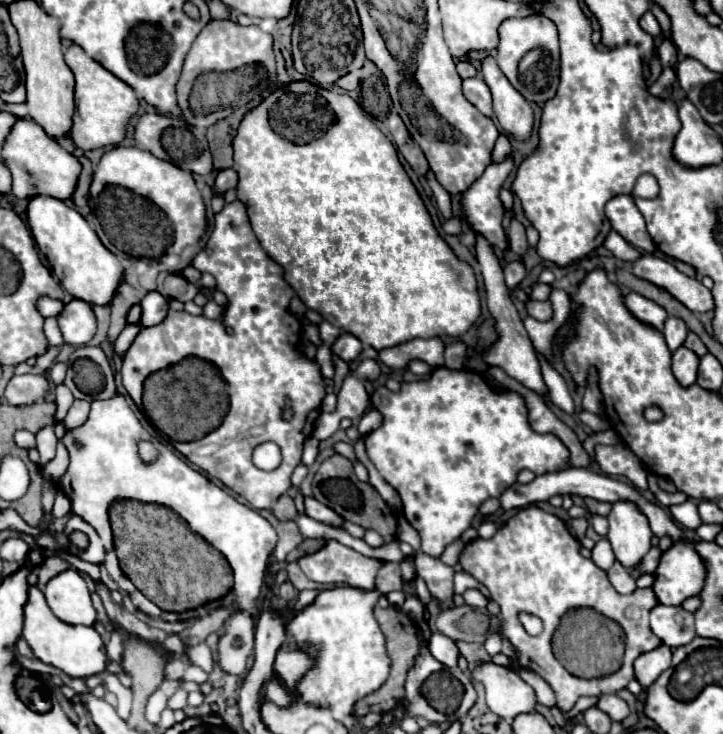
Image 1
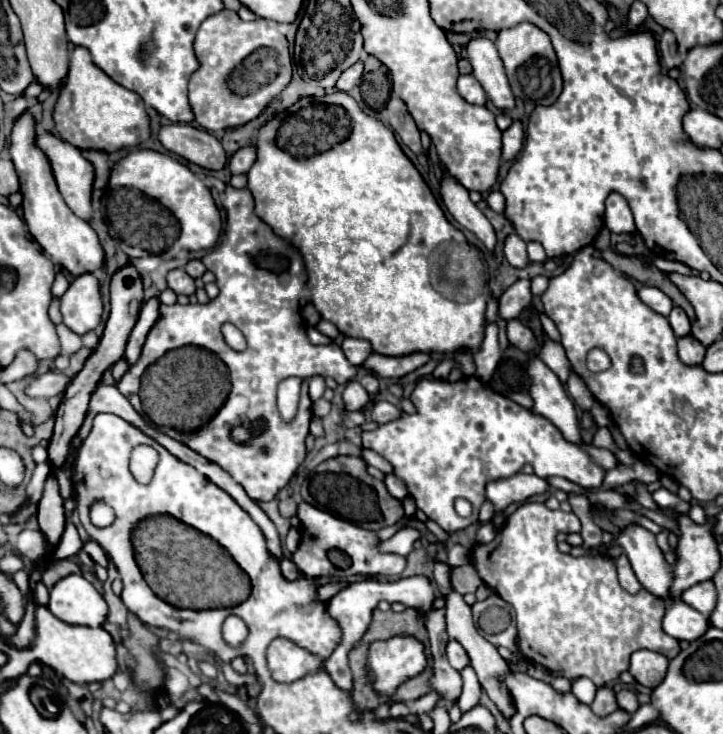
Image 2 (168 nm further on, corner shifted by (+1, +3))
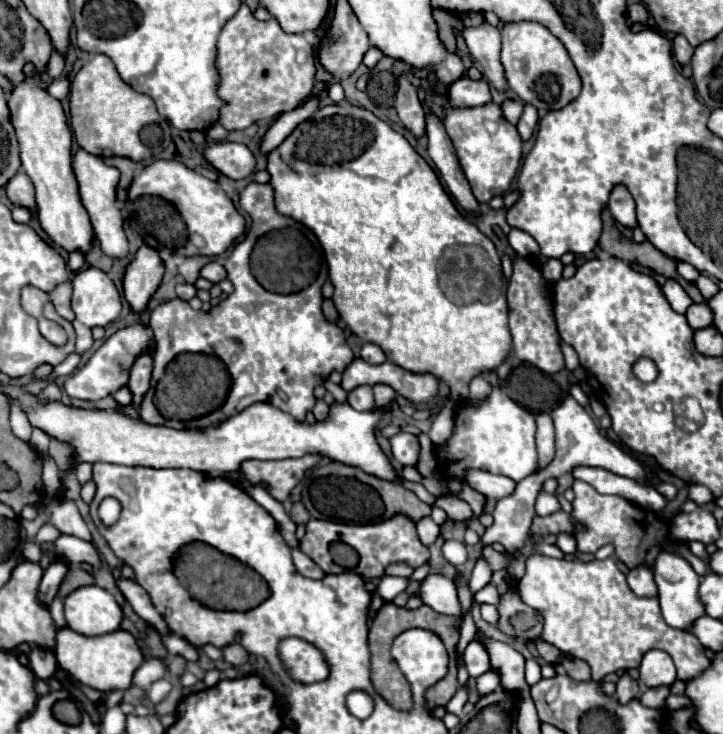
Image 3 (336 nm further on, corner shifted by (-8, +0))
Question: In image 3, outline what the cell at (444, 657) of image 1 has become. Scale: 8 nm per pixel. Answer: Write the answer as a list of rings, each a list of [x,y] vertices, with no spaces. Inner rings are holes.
[[[479,640],[469,642],[463,660],[471,678],[477,678],[491,670],[491,660],[487,660],[487,652],[483,652],[483,644],[479,644]]]

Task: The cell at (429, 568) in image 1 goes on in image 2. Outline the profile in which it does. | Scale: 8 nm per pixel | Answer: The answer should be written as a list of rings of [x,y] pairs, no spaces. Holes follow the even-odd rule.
[[[434,561],[434,583],[436,583],[436,587],[440,589],[440,593],[442,593],[444,601],[446,601],[444,611],[446,611],[446,629],[448,629],[448,635],[450,635],[452,639],[456,639],[456,641],[466,649],[466,653],[468,653],[468,657],[470,657],[470,665],[472,665],[472,669],[476,671],[476,675],[478,675],[482,687],[486,689],[488,697],[498,705],[498,709],[502,711],[504,717],[510,717],[510,715],[514,713],[514,705],[512,705],[512,699],[510,699],[510,695],[508,695],[504,683],[502,683],[504,675],[510,673],[510,667],[508,667],[508,663],[498,655],[496,647],[494,647],[492,643],[488,643],[488,641],[478,633],[478,629],[474,627],[470,605],[464,603],[462,595],[460,595],[460,593],[452,587],[452,583],[450,583],[450,569],[452,569],[452,567],[450,567],[448,563],[444,563],[444,561]]]

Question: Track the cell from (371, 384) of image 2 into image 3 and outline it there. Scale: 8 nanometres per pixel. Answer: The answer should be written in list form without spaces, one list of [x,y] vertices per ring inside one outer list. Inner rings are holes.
[[[375,384],[373,386],[373,392],[375,392],[375,406],[377,408],[389,406],[393,402],[393,398],[397,396],[395,390],[391,386],[387,386],[387,384]]]

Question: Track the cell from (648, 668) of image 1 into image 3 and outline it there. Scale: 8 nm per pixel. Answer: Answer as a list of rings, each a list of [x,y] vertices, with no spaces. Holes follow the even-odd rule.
[[[649,650],[639,666],[639,680],[647,688],[673,684],[677,676],[671,656],[663,650]]]

